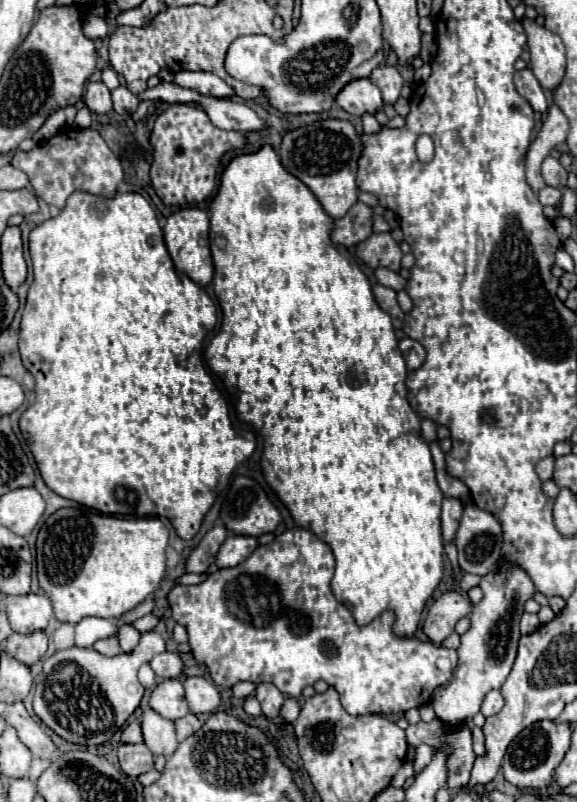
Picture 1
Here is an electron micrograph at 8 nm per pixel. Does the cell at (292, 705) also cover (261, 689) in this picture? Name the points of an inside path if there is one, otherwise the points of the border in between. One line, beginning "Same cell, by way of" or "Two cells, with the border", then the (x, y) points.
Two cells, with the border (284, 722), (283, 718), (279, 715), (279, 713), (280, 708), (284, 703), (285, 697)

